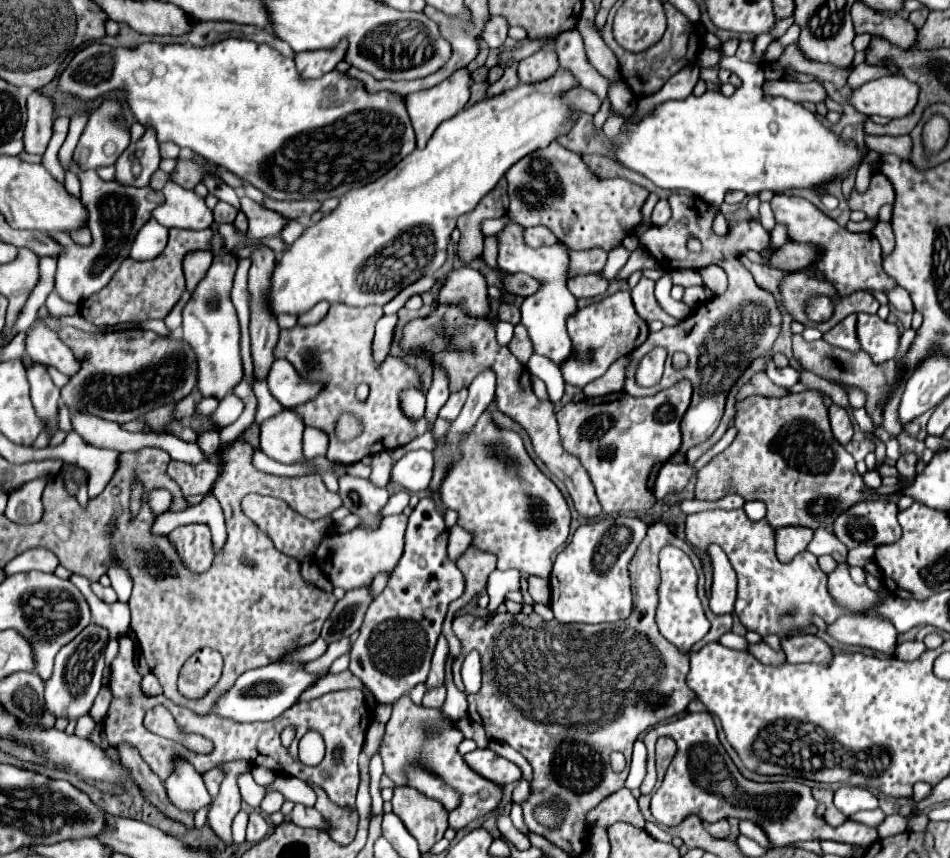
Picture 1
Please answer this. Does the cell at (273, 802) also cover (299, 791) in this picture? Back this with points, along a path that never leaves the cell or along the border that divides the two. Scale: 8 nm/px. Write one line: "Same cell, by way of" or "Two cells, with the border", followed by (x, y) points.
Two cells, with the border (267, 792), (279, 791), (280, 793), (282, 793), (282, 795), (284, 795), (284, 797), (287, 800)

